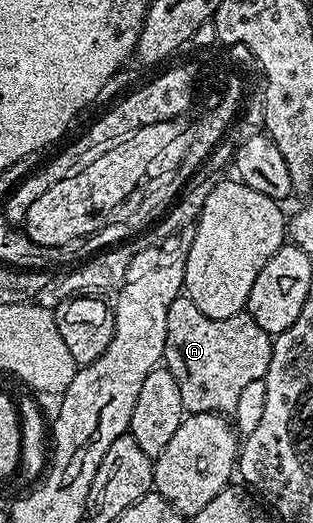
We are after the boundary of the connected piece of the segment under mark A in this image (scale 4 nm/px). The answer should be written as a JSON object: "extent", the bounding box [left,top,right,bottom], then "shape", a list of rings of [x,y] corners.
{"extent":[163,295,272,415],"shape":[[[186,295],[173,299],[165,327],[163,361],[173,379],[177,379],[177,387],[181,387],[184,410],[188,414],[231,415],[243,392],[254,381],[256,384],[266,377],[272,340],[272,334],[261,331],[246,312],[229,319],[209,319]]]}

